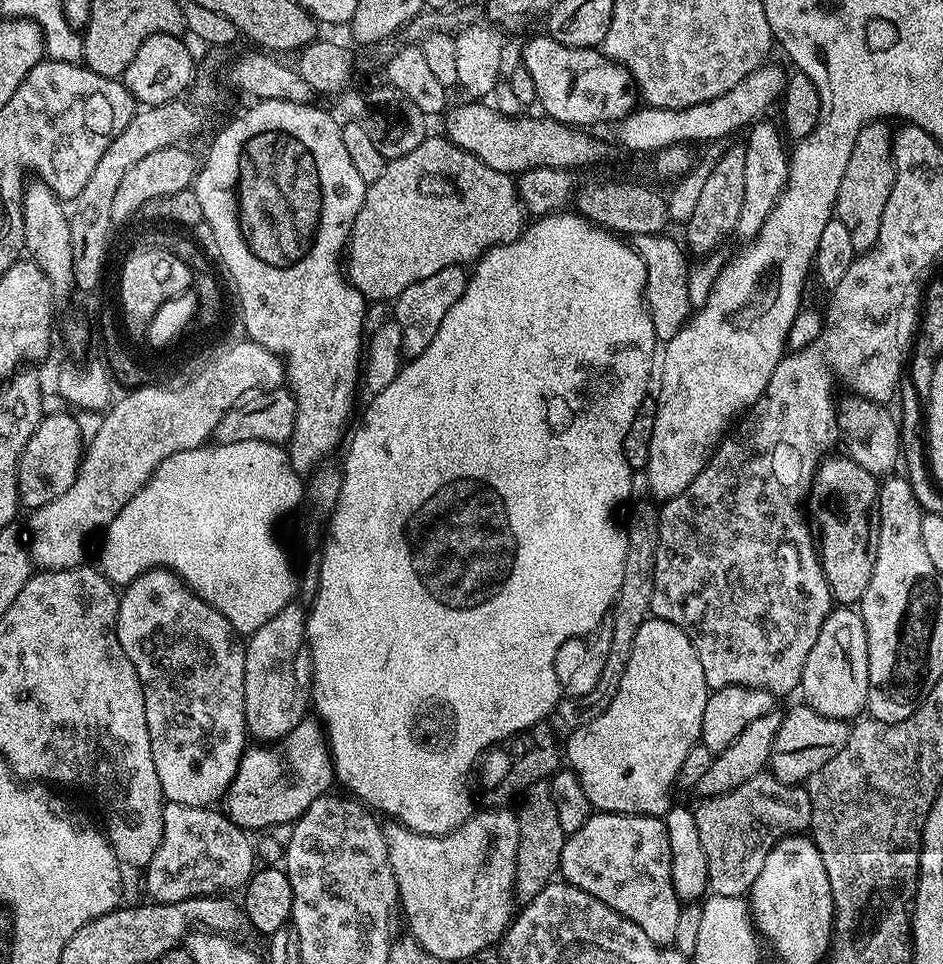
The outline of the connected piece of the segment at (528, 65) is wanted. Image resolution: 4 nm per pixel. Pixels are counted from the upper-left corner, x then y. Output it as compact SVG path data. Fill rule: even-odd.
M540 34L522 48L522 66L534 82L536 98L543 115L569 126L590 126L586 124L604 124L607 120L618 122L629 116L637 107L638 93L632 83L632 75L620 64L615 64L600 50L595 48L575 48L562 46L554 42L547 34Z

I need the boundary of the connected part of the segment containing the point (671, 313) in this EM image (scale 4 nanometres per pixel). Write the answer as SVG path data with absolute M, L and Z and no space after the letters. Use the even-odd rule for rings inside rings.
M647 233L644 236L631 237L630 243L646 262L646 286L644 287L644 303L648 305L650 322L654 322L654 334L657 341L667 342L682 330L693 311L687 289L687 278L690 260L682 251L681 245L668 237L668 234Z

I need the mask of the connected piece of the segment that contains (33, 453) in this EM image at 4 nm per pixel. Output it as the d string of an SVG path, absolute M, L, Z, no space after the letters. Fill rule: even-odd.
M49 411L40 419L38 430L30 434L26 450L22 450L22 458L16 468L16 485L20 491L20 503L25 509L35 510L46 506L46 502L54 502L54 498L66 494L66 490L74 486L86 442L75 415L68 412Z

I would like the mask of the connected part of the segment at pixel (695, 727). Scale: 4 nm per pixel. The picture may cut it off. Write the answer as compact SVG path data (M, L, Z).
M650 618L638 626L638 634L634 634L634 646L630 650L630 662L626 662L626 670L620 679L618 690L612 696L612 701L592 720L584 720L579 726L573 727L568 736L568 750L566 746L566 764L572 771L578 774L578 782L582 782L582 790L586 790L586 798L590 798L593 809L598 812L617 812L618 814L630 814L631 816L659 816L663 817L673 803L671 792L676 784L678 770L682 770L682 762L686 754L695 744L700 743L700 731L702 730L702 714L706 711L706 702L710 690L706 686L706 674L702 674L702 662L698 662L698 654L686 638L686 634L678 626L674 626L665 620Z

